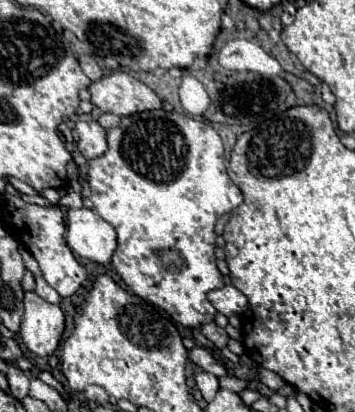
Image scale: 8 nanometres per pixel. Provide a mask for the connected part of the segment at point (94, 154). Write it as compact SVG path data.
M77 122L75 126L79 134L77 148L85 156L85 160L99 158L107 152L107 140L105 140L105 130L97 122Z

